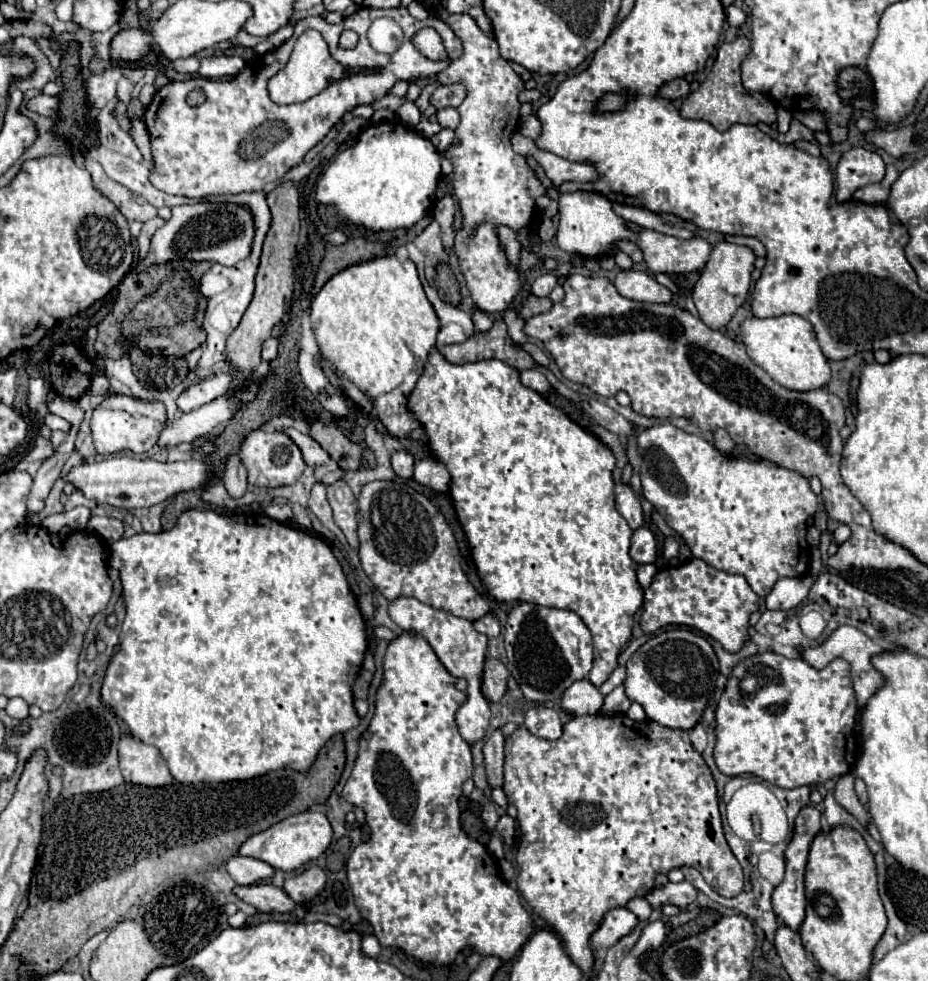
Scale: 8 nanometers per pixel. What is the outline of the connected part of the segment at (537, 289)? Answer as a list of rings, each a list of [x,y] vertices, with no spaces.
[[[547,272],[547,274],[541,274],[533,284],[531,284],[531,292],[535,294],[535,296],[549,296],[549,292],[553,290],[553,286],[557,284],[557,278],[551,274],[551,272]]]

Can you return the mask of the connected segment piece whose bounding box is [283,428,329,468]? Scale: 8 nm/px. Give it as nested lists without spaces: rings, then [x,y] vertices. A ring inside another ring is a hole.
[[[287,428],[287,430],[283,430],[283,432],[289,434],[291,440],[301,448],[307,466],[317,468],[317,466],[323,466],[323,464],[329,462],[329,454],[327,454],[327,452],[325,452],[325,450],[323,450],[323,448],[321,448],[313,438],[311,438],[311,436],[301,434],[301,432],[295,430],[295,428]]]

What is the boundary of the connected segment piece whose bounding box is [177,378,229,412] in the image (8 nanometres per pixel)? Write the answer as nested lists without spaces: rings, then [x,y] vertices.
[[[211,378],[201,380],[179,394],[177,406],[181,412],[191,412],[191,410],[195,410],[195,408],[199,408],[199,406],[203,406],[227,392],[229,386],[213,386],[213,384],[209,384],[209,380]]]

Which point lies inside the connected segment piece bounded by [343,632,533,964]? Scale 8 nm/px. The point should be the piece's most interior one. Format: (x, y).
(426, 887)

